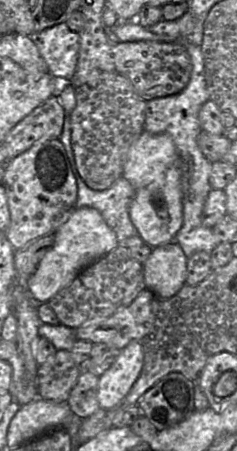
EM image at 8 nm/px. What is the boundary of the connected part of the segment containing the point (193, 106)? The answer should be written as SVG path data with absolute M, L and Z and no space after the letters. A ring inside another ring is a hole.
M119 21L111 30L121 42L157 41L179 43L185 47L190 56L192 70L188 84L182 91L176 94L147 101L144 130L151 134L169 134L180 158L183 224L176 234L174 241L180 245L186 258L199 251L211 253L221 241L213 234L211 228L205 227L202 223L203 207L208 193L212 189L209 183L212 164L203 155L197 141L202 131L199 111L201 106L209 100L201 46L194 45L183 39L152 33L140 24L133 24L129 21Z

